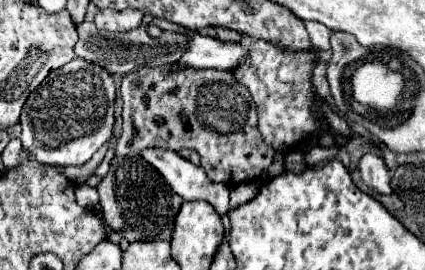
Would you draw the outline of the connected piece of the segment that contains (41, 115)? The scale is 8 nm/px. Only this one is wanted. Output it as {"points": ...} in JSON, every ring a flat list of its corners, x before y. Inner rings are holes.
{"points":[[73,58,59,70,51,72,43,84,29,94,21,110,21,144,45,166,81,166,85,164,113,132,115,84,107,70]]}

